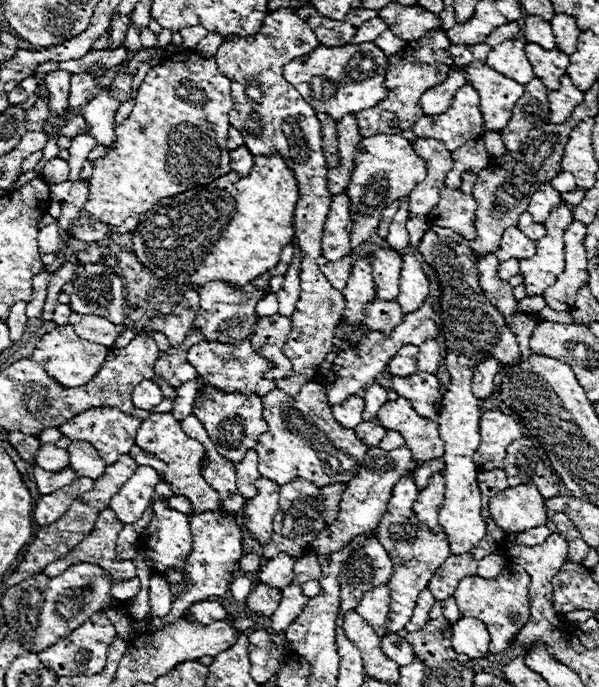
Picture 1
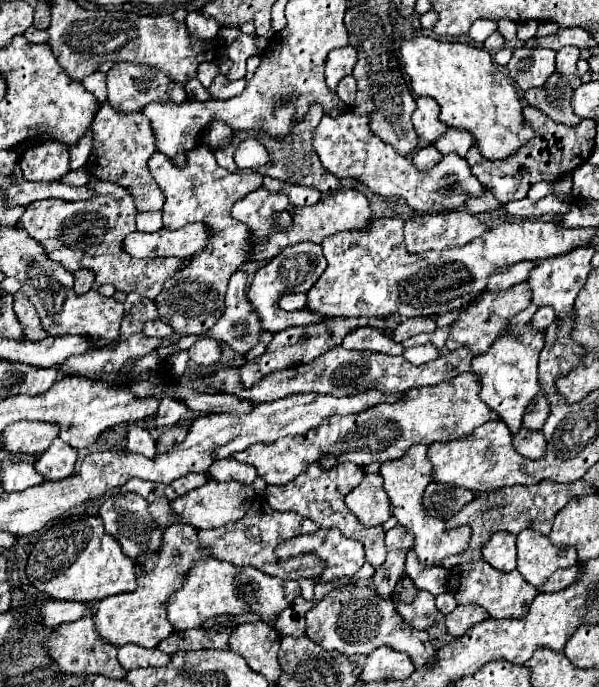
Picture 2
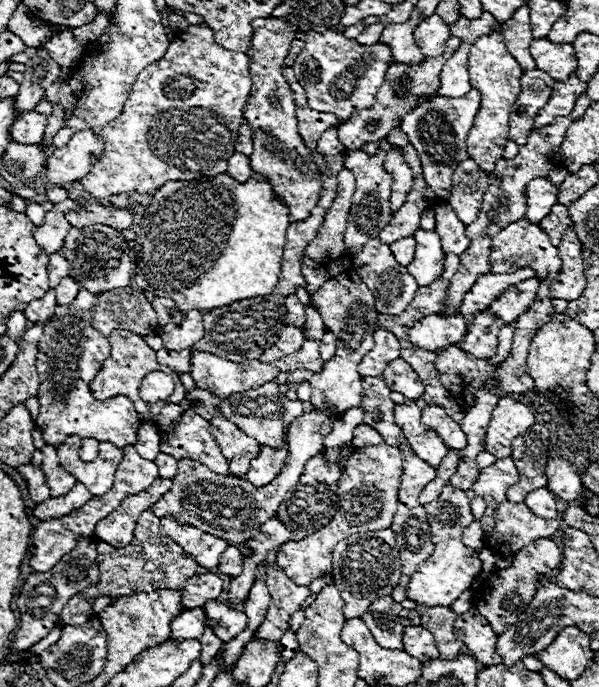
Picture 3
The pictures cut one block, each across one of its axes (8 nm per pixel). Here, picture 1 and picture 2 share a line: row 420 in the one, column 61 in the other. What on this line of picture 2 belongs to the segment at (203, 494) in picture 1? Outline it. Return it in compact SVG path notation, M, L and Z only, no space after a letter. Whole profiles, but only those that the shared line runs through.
M42 142L22 154L20 168L30 182L60 180L70 172L70 152L62 142Z

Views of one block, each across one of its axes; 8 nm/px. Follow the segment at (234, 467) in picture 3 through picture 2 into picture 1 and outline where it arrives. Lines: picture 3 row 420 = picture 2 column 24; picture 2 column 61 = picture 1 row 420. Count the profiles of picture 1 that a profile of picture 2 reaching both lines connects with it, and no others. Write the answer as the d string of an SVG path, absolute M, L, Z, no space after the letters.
M200 388L194 400L194 416L202 420L208 436L216 444L216 450L220 456L228 458L230 462L240 462L244 458L244 452L254 448L258 444L258 436L266 432L268 424L262 416L262 402L260 396L246 396L240 392L226 394L218 392L214 388Z

